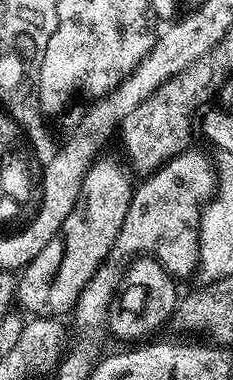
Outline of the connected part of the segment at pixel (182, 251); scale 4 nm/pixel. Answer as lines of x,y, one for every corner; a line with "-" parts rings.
178,153
154,173
146,174
143,182
134,186
129,212
121,223
121,235
111,249
111,256
85,283
73,310
75,325
87,337
99,337
109,325
113,302
121,289
129,263
151,258
163,266
165,272
182,279
199,269
199,232
203,210
217,193
217,169
203,153

